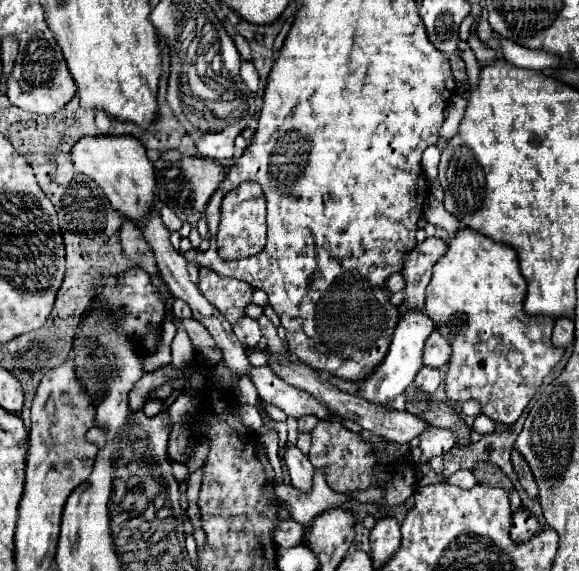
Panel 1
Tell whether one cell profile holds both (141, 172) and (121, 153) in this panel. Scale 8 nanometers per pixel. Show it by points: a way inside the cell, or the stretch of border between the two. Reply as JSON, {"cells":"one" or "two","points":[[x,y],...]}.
{"cells":"one","points":[[132,161]]}

